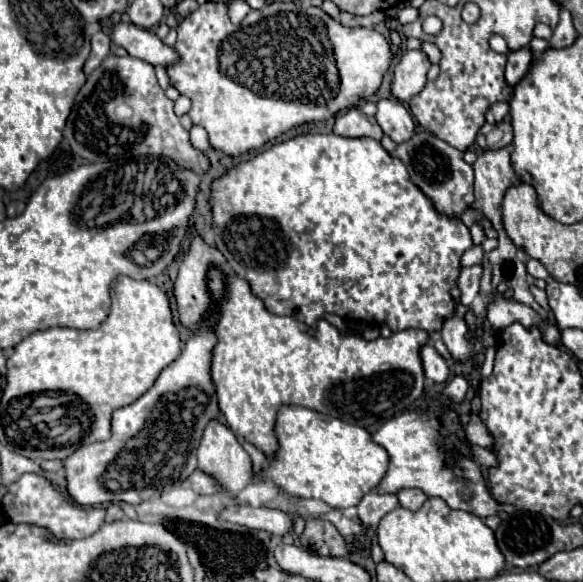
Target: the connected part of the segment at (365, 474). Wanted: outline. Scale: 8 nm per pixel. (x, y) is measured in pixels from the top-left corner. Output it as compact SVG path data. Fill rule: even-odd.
M302 406L280 408L276 436L280 448L262 474L290 496L318 498L332 508L358 506L362 496L374 490L388 470L388 452L372 440L366 428Z

